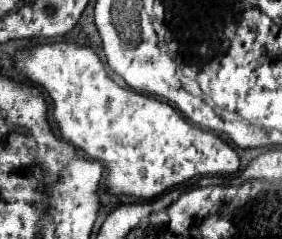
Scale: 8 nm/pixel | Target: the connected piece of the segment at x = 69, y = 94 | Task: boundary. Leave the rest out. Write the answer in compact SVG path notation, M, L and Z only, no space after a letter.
M68 43L38 45L32 51L16 53L16 69L52 99L54 119L62 131L62 139L72 143L84 157L106 165L106 185L116 195L152 199L196 175L232 175L240 167L236 151L218 135L184 121L168 103L118 87L106 75L102 61L90 47Z

